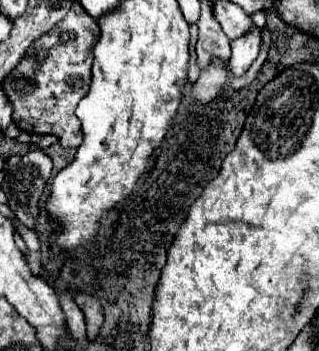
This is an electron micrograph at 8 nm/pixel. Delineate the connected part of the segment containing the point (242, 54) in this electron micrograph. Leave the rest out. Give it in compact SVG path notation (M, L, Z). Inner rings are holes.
M256 25L250 27L250 31L246 35L242 35L240 39L232 41L232 57L230 57L230 69L234 75L244 75L248 71L248 67L254 63L254 59L258 57L258 49L260 49L260 29Z

